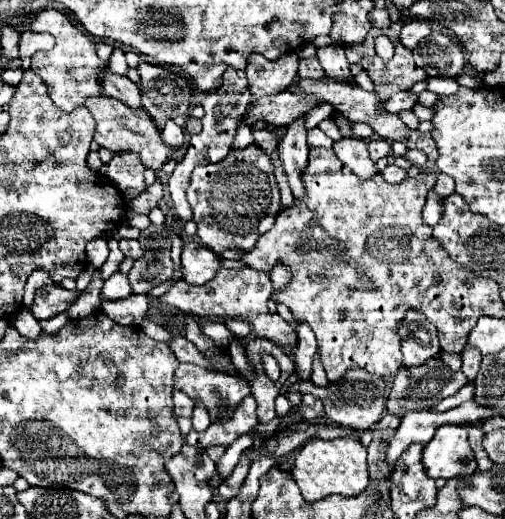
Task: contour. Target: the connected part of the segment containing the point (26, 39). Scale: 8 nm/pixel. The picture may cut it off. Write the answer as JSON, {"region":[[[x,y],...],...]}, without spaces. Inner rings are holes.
{"region":[[[23,31],[19,45],[19,59],[27,59],[31,57],[31,53],[37,53],[41,49],[51,49],[51,45],[55,45],[55,39],[51,39],[49,33]]]}

